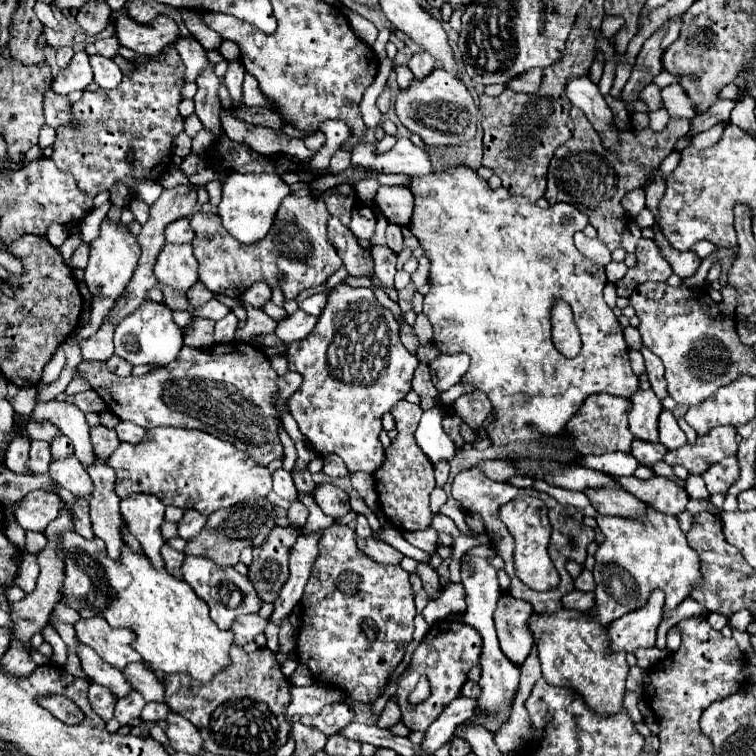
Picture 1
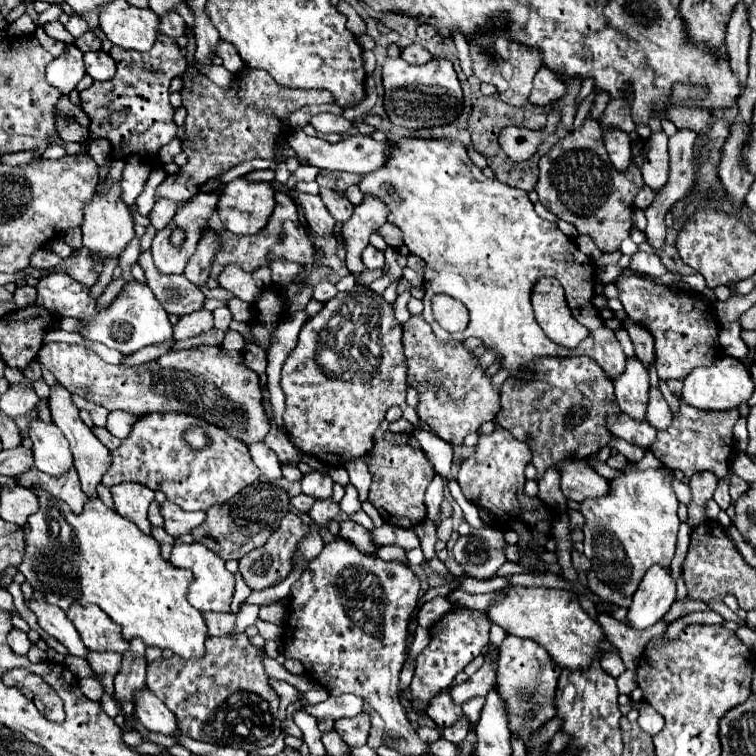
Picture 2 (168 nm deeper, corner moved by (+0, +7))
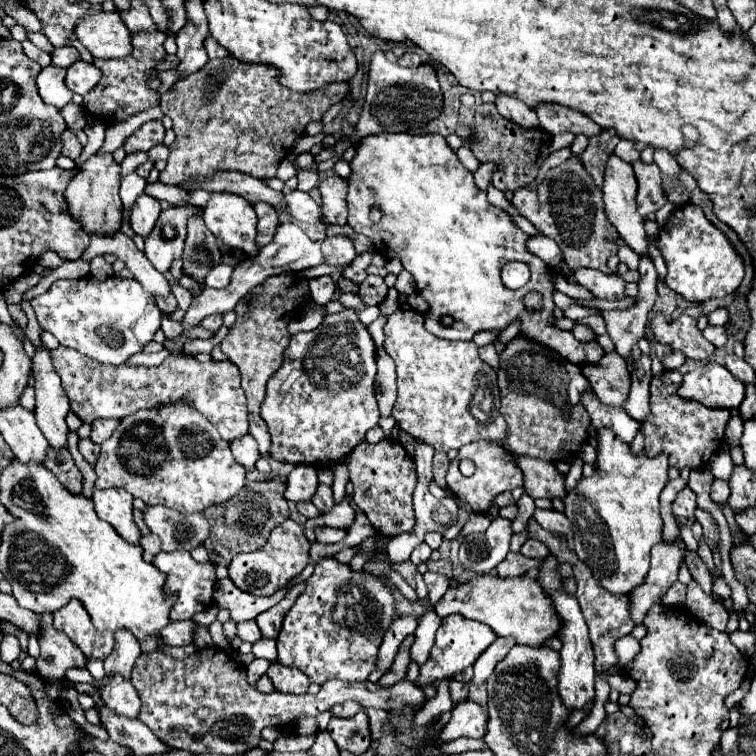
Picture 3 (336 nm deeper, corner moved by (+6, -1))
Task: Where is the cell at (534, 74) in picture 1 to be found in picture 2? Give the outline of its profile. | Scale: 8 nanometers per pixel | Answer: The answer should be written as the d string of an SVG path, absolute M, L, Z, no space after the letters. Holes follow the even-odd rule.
M539 69L533 79L533 91L531 91L529 101L533 105L547 107L559 101L561 95L565 95L565 83L559 81L549 69Z

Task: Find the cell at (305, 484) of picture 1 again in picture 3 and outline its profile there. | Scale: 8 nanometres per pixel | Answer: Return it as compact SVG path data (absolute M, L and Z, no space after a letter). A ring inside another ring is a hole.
M289 273L269 277L255 289L251 289L235 307L237 321L229 329L229 335L221 341L221 351L239 367L241 371L241 385L247 395L247 407L249 407L249 423L251 423L251 435L259 443L261 457L269 457L271 449L271 433L267 431L267 423L261 419L259 409L265 399L265 383L267 379L281 367L283 351L289 345L291 335L287 333L287 325L291 317L295 315L299 303L295 301L299 293L305 291L305 283L295 279Z

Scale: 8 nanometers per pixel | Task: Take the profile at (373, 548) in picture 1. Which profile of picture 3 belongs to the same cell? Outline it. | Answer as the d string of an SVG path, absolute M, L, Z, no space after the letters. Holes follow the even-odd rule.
M317 527L315 535L317 535L319 543L339 543L339 541L345 539L347 531L345 529L337 529L337 527Z

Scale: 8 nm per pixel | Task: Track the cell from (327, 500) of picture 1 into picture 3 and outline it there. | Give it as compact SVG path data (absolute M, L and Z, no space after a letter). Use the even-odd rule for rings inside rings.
M299 463L295 465L295 469L291 471L291 475L287 477L287 491L285 497L293 503L299 501L311 501L313 495L317 493L319 481L317 481L317 469L307 465L307 463Z

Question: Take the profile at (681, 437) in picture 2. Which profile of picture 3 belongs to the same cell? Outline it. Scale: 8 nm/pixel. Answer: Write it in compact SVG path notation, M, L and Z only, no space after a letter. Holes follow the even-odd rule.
M663 371L651 381L651 417L641 425L645 437L645 451L649 457L659 453L669 455L669 465L675 469L703 469L709 459L721 449L727 421L731 417L729 409L709 409L695 401L685 401L677 395L681 383L681 373Z

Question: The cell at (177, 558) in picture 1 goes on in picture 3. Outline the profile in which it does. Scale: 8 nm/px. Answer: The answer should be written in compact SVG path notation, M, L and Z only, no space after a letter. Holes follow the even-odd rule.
M143 535L139 545L141 545L143 551L145 551L145 553L143 553L143 559L145 559L147 563L151 563L153 557L161 551L161 539L159 539L157 535Z

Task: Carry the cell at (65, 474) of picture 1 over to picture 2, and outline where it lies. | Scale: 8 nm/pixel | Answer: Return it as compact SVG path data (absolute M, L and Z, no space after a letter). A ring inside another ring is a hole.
M33 419L29 423L29 439L33 443L35 467L49 475L63 475L73 467L73 455L61 429L53 423Z

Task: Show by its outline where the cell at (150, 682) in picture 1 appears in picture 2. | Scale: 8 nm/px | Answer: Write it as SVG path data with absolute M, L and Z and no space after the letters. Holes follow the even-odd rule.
M89 651L89 655L85 657L87 663L91 665L91 669L95 673L111 673L115 675L121 667L121 655L119 653L97 653L97 651Z

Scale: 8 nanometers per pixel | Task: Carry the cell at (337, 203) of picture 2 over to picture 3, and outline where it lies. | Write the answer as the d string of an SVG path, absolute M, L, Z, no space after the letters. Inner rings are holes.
M293 191L287 195L287 207L291 205L291 215L301 223L325 223L321 205L305 191Z

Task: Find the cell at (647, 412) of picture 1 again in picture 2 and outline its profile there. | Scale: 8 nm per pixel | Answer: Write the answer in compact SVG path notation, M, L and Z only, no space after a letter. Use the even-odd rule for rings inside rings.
M627 359L625 371L621 377L611 379L615 387L615 401L621 413L631 415L633 419L645 419L645 407L649 401L649 375L641 361Z

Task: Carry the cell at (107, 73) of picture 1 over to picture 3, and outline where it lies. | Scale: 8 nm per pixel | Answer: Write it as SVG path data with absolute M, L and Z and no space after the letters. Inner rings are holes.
M79 59L71 67L67 67L67 83L71 91L79 95L89 93L99 81L101 81L101 71L93 63L85 63Z

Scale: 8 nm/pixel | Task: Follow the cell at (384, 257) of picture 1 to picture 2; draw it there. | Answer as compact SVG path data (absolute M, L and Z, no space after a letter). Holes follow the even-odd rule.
M367 245L363 251L363 263L367 269L381 269L383 267L383 253L373 245Z

